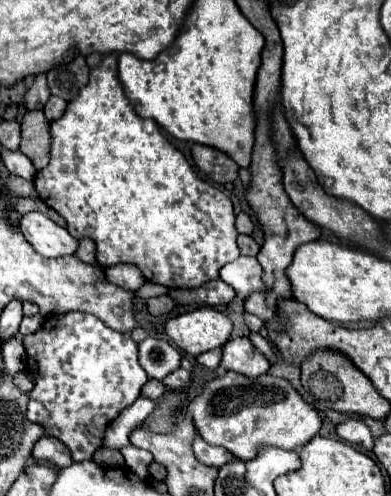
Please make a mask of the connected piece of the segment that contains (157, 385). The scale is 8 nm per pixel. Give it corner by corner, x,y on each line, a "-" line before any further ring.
147,380
147,384
145,384
143,390
141,390
143,396
147,396
147,398
151,398
151,400
155,400
155,402
163,396
163,392
165,392
165,386
163,386
159,380

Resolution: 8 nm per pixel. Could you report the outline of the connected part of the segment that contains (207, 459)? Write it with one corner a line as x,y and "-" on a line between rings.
195,436
193,450
195,450
195,456
199,458
199,462
203,462
203,464
207,464
207,466
221,468
223,464
227,464
227,462
233,460
233,456
231,456
225,448
211,446
211,444
207,444
201,436

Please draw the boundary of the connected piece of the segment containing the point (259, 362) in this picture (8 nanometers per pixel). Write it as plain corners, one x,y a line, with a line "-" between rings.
231,338
223,346
223,360
221,368
241,372
245,376
259,376
269,370
267,358
251,344
249,338

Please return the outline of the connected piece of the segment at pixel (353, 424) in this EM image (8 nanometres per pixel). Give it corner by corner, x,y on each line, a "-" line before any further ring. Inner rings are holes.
357,418
343,420
335,426
335,432
341,440
349,444
355,444
363,450
373,450
373,436
371,436
369,426
363,420
357,420

